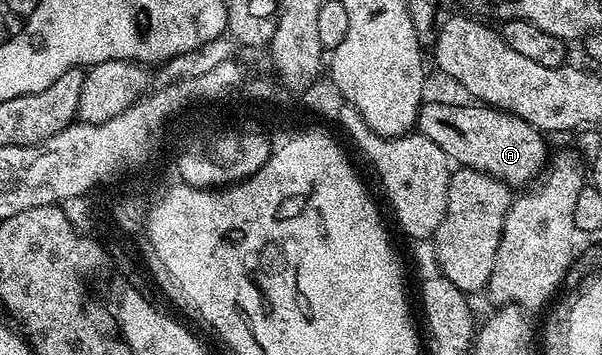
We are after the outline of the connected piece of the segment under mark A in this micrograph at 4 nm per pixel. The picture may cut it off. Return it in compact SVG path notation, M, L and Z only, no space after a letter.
M424 101L419 108L418 133L433 140L433 144L437 144L437 148L441 148L441 152L460 167L493 176L509 188L534 183L549 162L544 131L505 110L496 110L486 104L471 105L475 106Z

